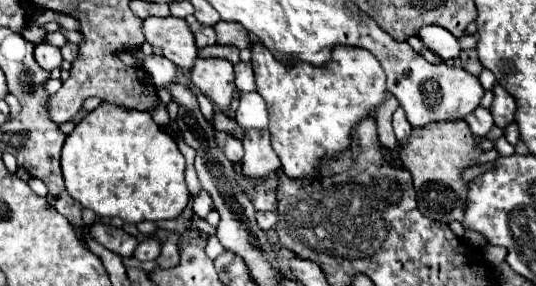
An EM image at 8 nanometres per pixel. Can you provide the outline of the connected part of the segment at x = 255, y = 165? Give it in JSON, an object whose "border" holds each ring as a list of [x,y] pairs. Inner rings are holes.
{"border":[[[247,129],[245,139],[245,157],[241,161],[243,175],[251,181],[267,181],[271,173],[275,173],[281,163],[277,153],[271,147],[271,137],[269,131],[257,131],[257,129]]]}

